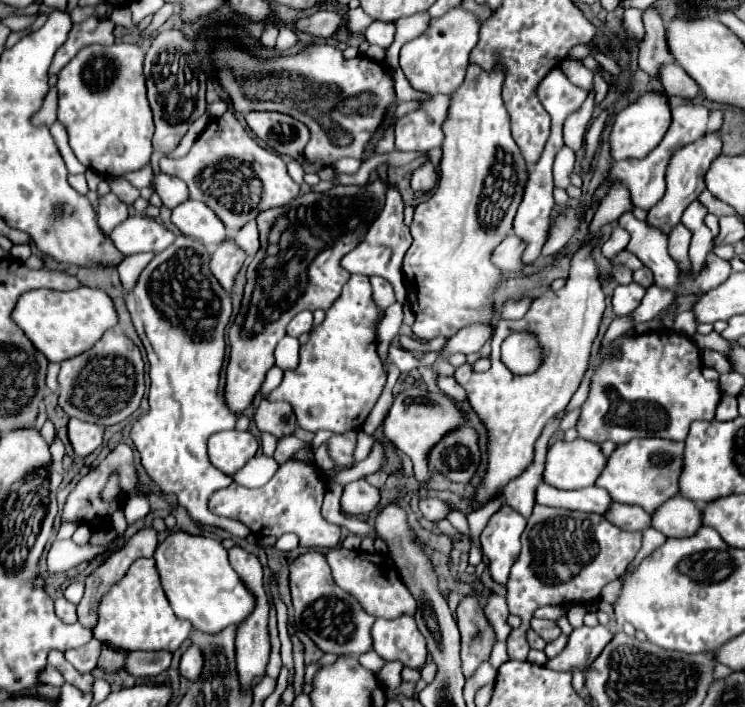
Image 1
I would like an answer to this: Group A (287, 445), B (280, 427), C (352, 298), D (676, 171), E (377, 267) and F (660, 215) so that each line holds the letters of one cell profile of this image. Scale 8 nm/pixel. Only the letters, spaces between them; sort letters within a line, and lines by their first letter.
A
B
C
D F
E

